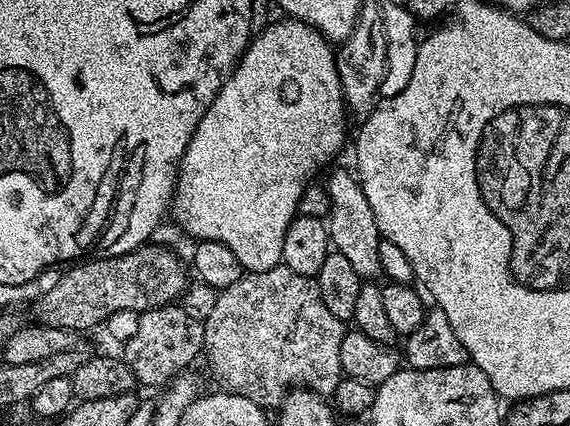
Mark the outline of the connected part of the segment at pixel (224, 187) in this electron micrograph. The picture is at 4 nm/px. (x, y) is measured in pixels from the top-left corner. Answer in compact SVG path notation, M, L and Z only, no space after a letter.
M281 18L275 24L270 24L262 33L255 35L245 54L238 60L233 74L224 82L220 94L208 106L204 118L200 118L200 126L196 126L196 134L192 134L192 142L188 142L186 152L182 155L182 163L178 165L178 178L174 185L174 199L172 201L172 216L174 220L187 232L194 236L195 241L215 240L224 242L236 258L240 258L243 269L261 270L275 267L276 262L282 258L282 241L288 226L294 217L298 215L298 203L304 194L304 190L315 179L314 176L325 164L335 163L334 155L346 144L346 120L348 121L348 109L345 100L342 99L342 87L338 77L338 62L336 52L333 52L331 41L327 40L321 32L308 26L302 20L293 18Z

